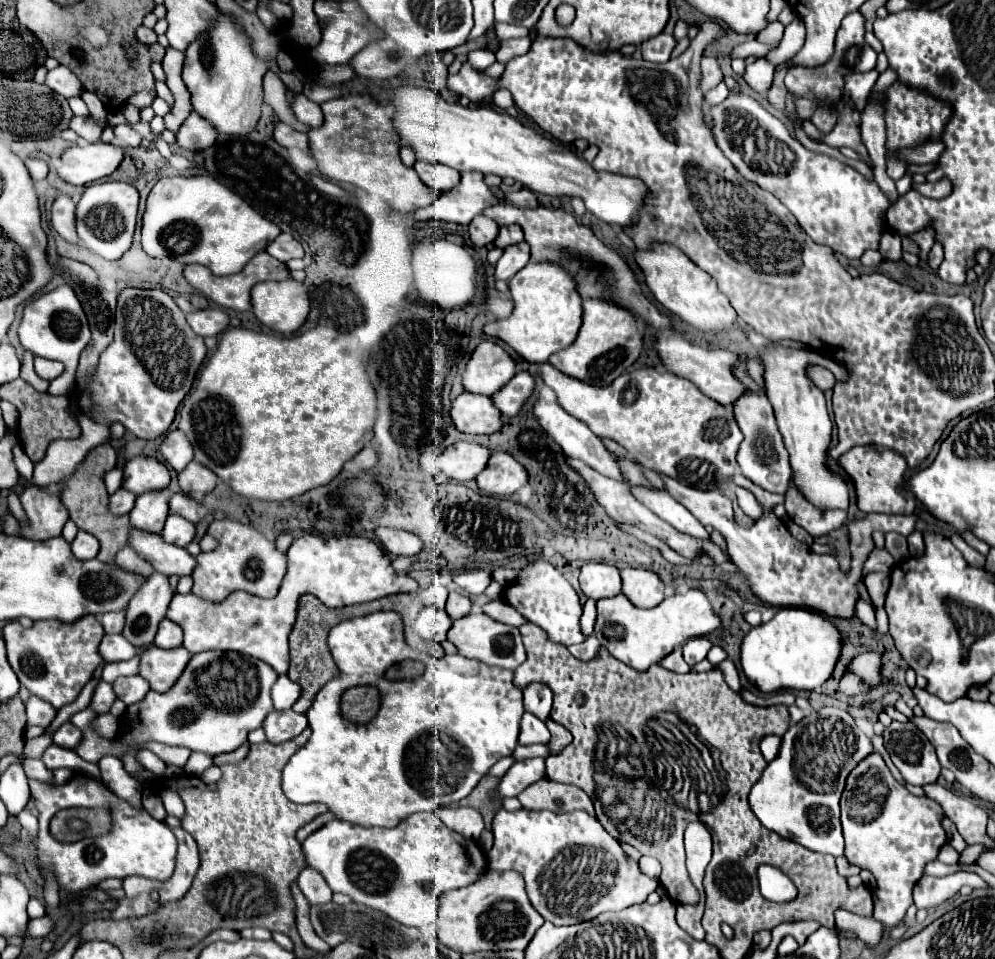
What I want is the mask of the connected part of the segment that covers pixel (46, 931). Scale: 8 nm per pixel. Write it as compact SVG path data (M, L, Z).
M43 916L43 918L37 918L37 920L29 920L27 934L33 936L33 938L45 938L45 936L51 934L53 928L55 928L55 922L49 916Z

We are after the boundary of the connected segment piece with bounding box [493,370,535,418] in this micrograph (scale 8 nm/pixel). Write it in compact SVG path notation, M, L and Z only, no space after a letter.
M521 370L507 386L503 386L497 394L493 394L493 402L501 410L503 418L511 418L519 414L519 410L529 400L533 390L535 390L535 376L529 370Z

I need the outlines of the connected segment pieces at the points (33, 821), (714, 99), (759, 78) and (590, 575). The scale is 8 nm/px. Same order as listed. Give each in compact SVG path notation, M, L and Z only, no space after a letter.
M25 808L23 812L17 816L17 820L19 820L19 824L27 830L27 838L29 838L29 840L37 838L39 822L37 822L37 816L35 816L35 814L31 814L30 810Z
M719 84L717 88L713 88L709 94L707 94L707 102L713 105L722 103L728 95L728 88L725 84Z
M757 58L753 64L749 64L745 68L745 74L743 74L743 80L757 92L767 92L769 86L771 86L771 80L773 80L773 72L775 72L775 66L767 60L767 58Z
M587 562L581 568L581 590L585 596L601 600L611 598L621 592L621 572L617 566L603 562Z

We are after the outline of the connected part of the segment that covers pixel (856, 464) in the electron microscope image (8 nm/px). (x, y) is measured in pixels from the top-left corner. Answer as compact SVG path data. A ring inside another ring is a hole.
M857 446L841 456L841 466L853 478L857 488L857 506L863 512L883 512L883 514L913 514L915 498L903 492L907 462L897 452L883 446Z

